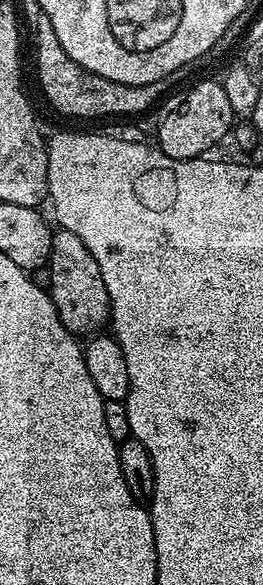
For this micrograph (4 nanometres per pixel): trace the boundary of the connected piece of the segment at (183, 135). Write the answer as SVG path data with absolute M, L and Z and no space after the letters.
M219 80L200 81L193 89L183 90L184 98L164 113L156 129L155 144L170 159L204 157L224 136L229 136L234 125L234 114L226 100L226 91Z

